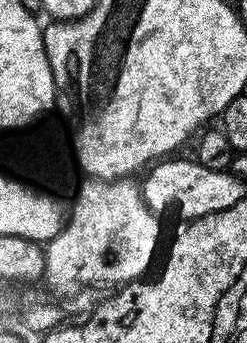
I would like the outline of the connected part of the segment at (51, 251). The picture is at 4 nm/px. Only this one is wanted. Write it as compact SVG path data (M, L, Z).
M85 177L83 181L76 199L71 199L64 229L44 246L44 278L49 288L67 292L97 284L116 288L145 277L157 261L161 219L144 203L141 183L131 177Z

